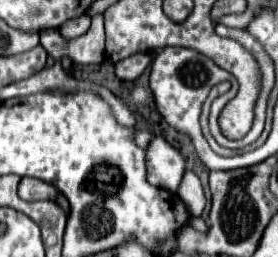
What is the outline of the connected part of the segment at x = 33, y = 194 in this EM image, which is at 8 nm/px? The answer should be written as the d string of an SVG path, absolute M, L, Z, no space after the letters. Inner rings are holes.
M22 178L18 186L18 196L22 200L54 200L58 190L38 178Z

